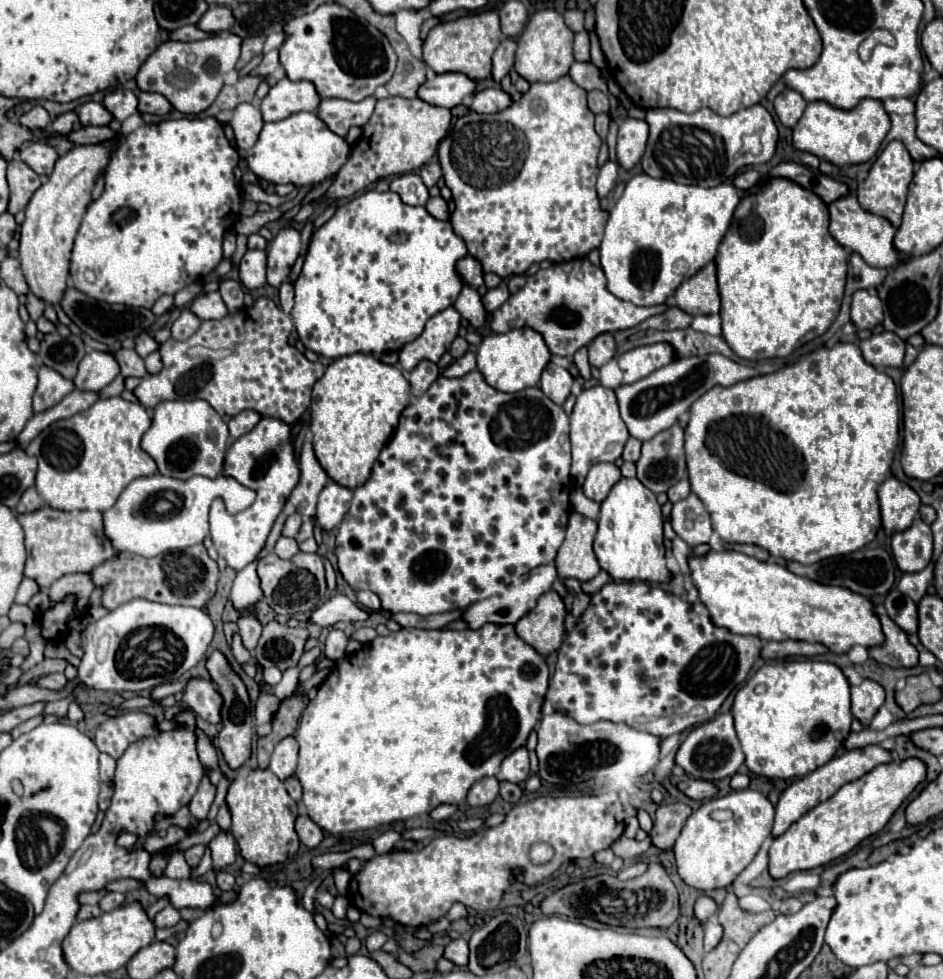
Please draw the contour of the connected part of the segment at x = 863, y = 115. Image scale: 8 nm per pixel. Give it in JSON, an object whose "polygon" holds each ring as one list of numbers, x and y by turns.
{"polygon":[[861,100,853,110,839,110,827,102,809,102,805,114,793,128,793,146,809,152,833,166,863,164,877,154,883,138,889,132,889,116,879,100]]}

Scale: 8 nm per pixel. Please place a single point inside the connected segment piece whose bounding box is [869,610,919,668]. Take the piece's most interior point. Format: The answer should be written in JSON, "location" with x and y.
{"location":[895,651]}

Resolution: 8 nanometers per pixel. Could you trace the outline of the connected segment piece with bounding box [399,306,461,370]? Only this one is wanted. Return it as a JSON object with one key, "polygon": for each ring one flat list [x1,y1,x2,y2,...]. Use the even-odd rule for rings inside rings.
{"polygon":[[453,306,431,316,425,324,423,334,413,342,409,342,409,346,405,346,399,352,401,368,413,370,413,366,417,366,417,362,421,360,439,362,439,358,449,350,451,342,455,340,459,324,461,324,461,314]]}

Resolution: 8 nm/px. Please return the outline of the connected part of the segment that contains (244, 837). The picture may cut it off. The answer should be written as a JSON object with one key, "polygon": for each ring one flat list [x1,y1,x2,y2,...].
{"polygon":[[251,770,245,778,235,778,227,790,227,808,233,820,231,834,247,862,269,866,285,862,299,850,299,838,295,832,297,802,287,794,283,782,271,770]]}

